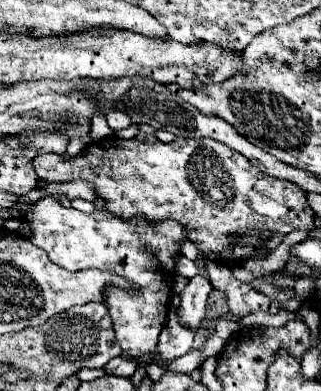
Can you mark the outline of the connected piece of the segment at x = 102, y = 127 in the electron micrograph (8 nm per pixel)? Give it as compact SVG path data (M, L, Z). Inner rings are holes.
M97 107L97 123L91 123L91 141L101 141L111 135L111 129L105 121L105 115L101 115L101 109Z

